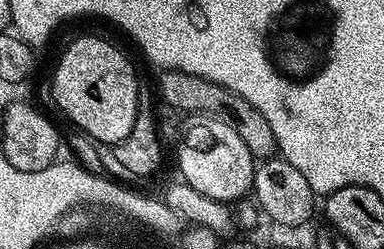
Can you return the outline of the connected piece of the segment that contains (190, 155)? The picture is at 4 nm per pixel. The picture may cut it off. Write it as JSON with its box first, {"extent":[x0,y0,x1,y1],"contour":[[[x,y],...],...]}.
{"extent":[177,115,255,203],"contour":[[[197,115],[193,125],[185,129],[181,142],[177,145],[177,169],[180,180],[186,181],[195,191],[216,201],[237,203],[244,193],[253,188],[255,159],[247,151],[247,143],[239,139],[233,126],[216,115]]]}

